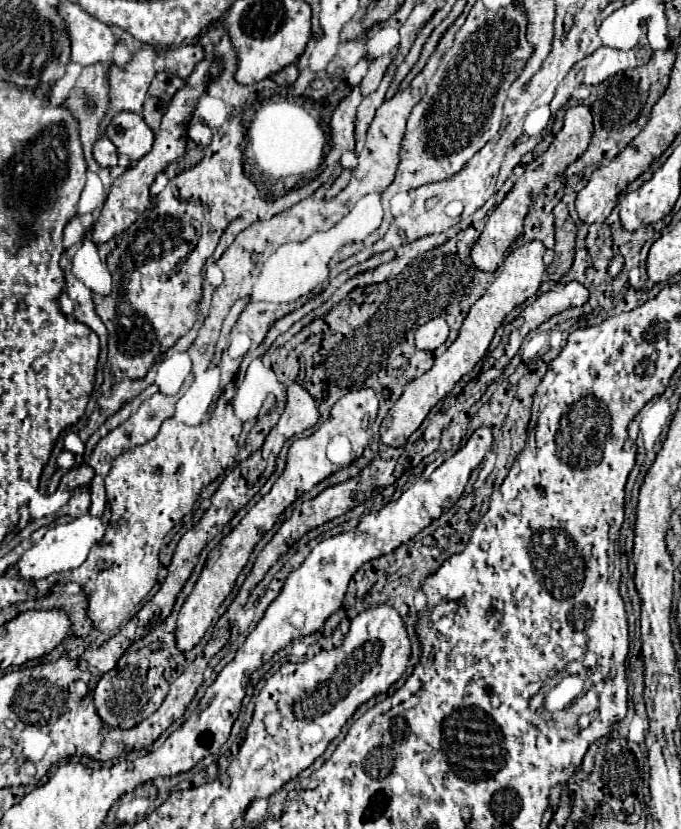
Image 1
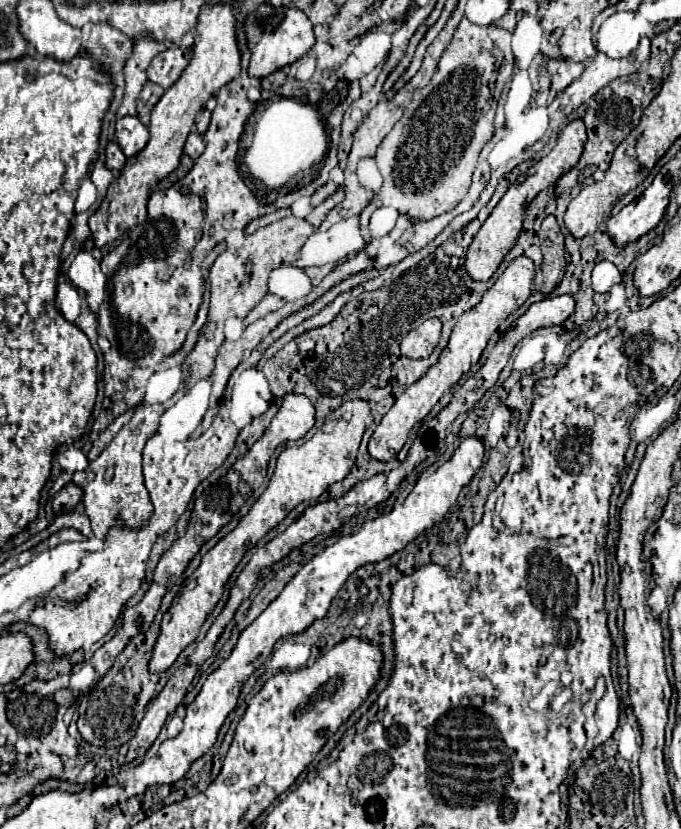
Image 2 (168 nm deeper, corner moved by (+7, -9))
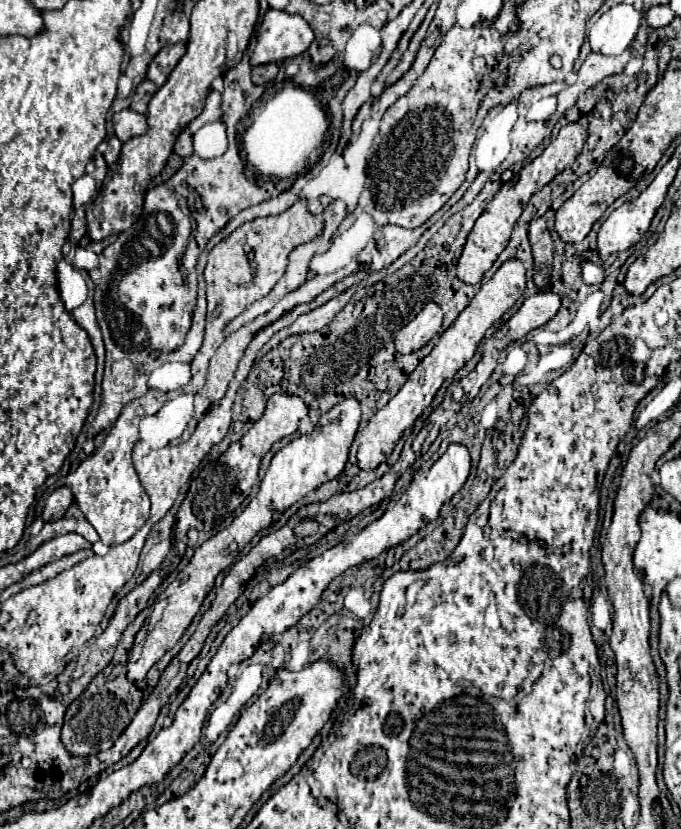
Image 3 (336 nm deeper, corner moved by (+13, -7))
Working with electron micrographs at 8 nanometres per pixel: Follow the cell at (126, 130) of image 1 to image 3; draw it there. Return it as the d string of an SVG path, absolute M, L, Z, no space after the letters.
M124 109L116 113L112 121L114 121L114 133L122 143L146 133L146 117L140 113L134 113L132 109Z

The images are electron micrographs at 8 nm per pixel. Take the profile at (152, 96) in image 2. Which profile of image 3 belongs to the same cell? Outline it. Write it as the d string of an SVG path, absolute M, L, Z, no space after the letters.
M144 79L144 81L136 87L136 91L134 91L134 95L132 95L132 105L130 105L130 109L136 111L136 113L146 113L148 101L150 101L152 95L156 93L156 89L158 89L158 87L156 87L152 81Z

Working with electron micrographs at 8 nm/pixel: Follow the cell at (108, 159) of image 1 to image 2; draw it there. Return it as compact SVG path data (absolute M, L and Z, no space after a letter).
M110 143L108 149L106 149L106 165L108 165L108 169L120 171L124 167L124 161L126 161L126 157L124 157L120 145L118 143Z

